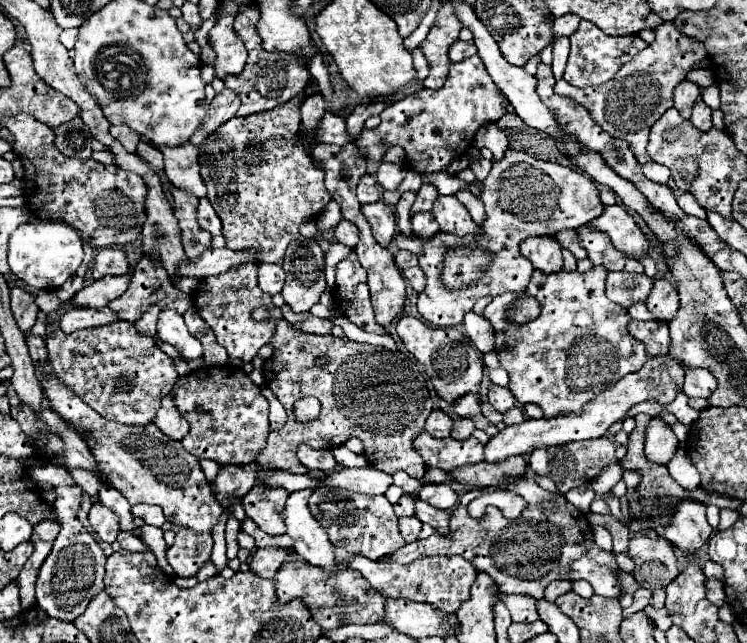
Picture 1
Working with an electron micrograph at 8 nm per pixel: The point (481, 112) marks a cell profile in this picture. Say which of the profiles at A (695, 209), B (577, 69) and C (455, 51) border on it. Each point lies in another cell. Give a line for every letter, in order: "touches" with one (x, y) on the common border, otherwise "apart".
A: apart
B: apart
C: touches (465, 58)

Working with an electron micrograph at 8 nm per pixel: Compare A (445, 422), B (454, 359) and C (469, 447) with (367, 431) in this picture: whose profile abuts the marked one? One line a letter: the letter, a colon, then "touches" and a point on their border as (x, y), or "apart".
A: touches (426, 419)
B: touches (421, 365)
C: touches (416, 449)

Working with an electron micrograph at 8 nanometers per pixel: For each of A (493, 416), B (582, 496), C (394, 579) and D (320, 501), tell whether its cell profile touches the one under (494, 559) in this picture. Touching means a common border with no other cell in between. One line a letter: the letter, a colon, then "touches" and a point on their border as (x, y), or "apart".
A: apart
B: touches (573, 504)
C: touches (431, 556)
D: touches (392, 552)

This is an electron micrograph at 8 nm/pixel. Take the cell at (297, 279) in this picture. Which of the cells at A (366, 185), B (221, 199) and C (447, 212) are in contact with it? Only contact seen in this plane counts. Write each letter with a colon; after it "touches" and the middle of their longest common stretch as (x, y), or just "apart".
A: apart
B: touches (287, 246)
C: apart

